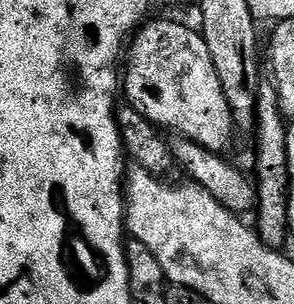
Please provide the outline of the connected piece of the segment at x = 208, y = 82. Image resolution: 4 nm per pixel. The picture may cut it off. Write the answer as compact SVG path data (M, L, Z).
M152 20L137 29L131 51L124 61L124 99L158 128L162 130L170 128L170 133L185 136L191 142L199 142L199 146L212 152L224 153L225 147L233 140L235 123L233 111L227 106L227 98L219 82L219 74L215 74L215 62L211 62L211 50L207 50L207 42L196 27L188 28L177 20Z

